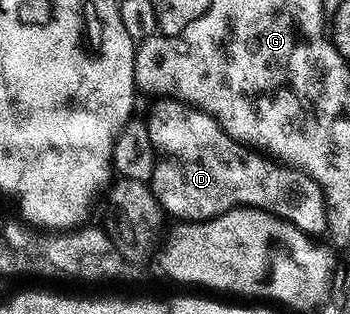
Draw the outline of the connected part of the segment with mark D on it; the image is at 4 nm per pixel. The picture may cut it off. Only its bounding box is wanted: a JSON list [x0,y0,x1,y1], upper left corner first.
[147,98,329,236]

